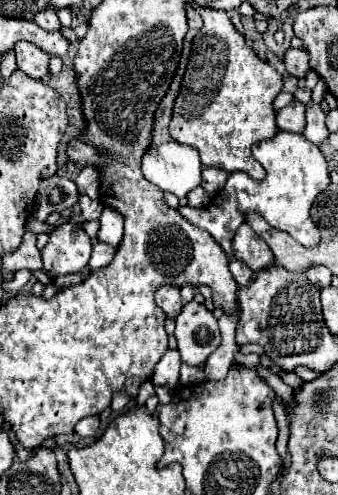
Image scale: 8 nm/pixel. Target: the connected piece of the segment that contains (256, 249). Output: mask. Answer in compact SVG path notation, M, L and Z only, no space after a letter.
M240 224L240 228L236 230L232 238L232 252L236 260L242 260L252 270L260 270L274 262L268 244L260 240L260 236L248 224Z

